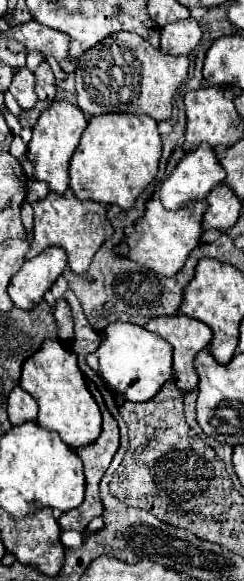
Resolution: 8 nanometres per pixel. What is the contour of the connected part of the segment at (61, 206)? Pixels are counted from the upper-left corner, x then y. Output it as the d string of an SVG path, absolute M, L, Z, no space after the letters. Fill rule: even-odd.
M49 194L45 200L33 204L35 210L35 234L31 248L27 252L27 258L35 258L39 252L43 252L49 246L59 246L69 256L69 268L75 274L85 274L89 270L89 264L95 256L95 252L101 248L105 240L113 236L113 226L107 220L107 208L99 202L91 200L77 200L77 198L65 198L59 194Z

